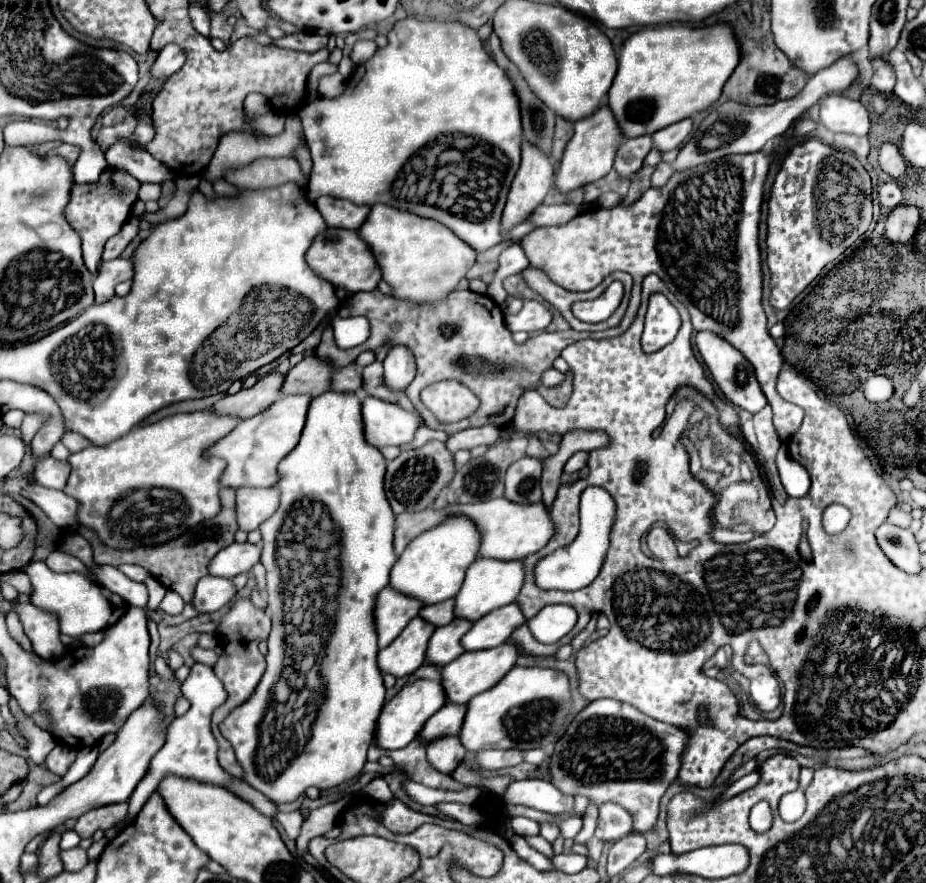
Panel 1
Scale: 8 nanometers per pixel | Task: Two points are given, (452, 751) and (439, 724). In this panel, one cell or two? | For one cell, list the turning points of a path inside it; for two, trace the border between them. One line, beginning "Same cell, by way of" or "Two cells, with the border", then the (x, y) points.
Two cells, with the border (427, 744), (429, 742), (432, 742), (433, 740), (436, 740), (437, 738), (440, 738), (441, 736), (459, 735)

